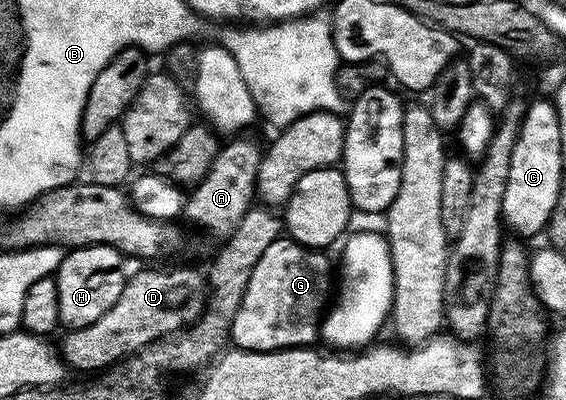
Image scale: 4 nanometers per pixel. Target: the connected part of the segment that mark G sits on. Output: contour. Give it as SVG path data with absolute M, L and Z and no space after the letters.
M280 235L255 263L246 285L241 306L233 321L232 344L253 353L272 353L278 349L299 349L314 344L321 332L325 300L329 297L329 261L320 249L307 249L288 235Z

